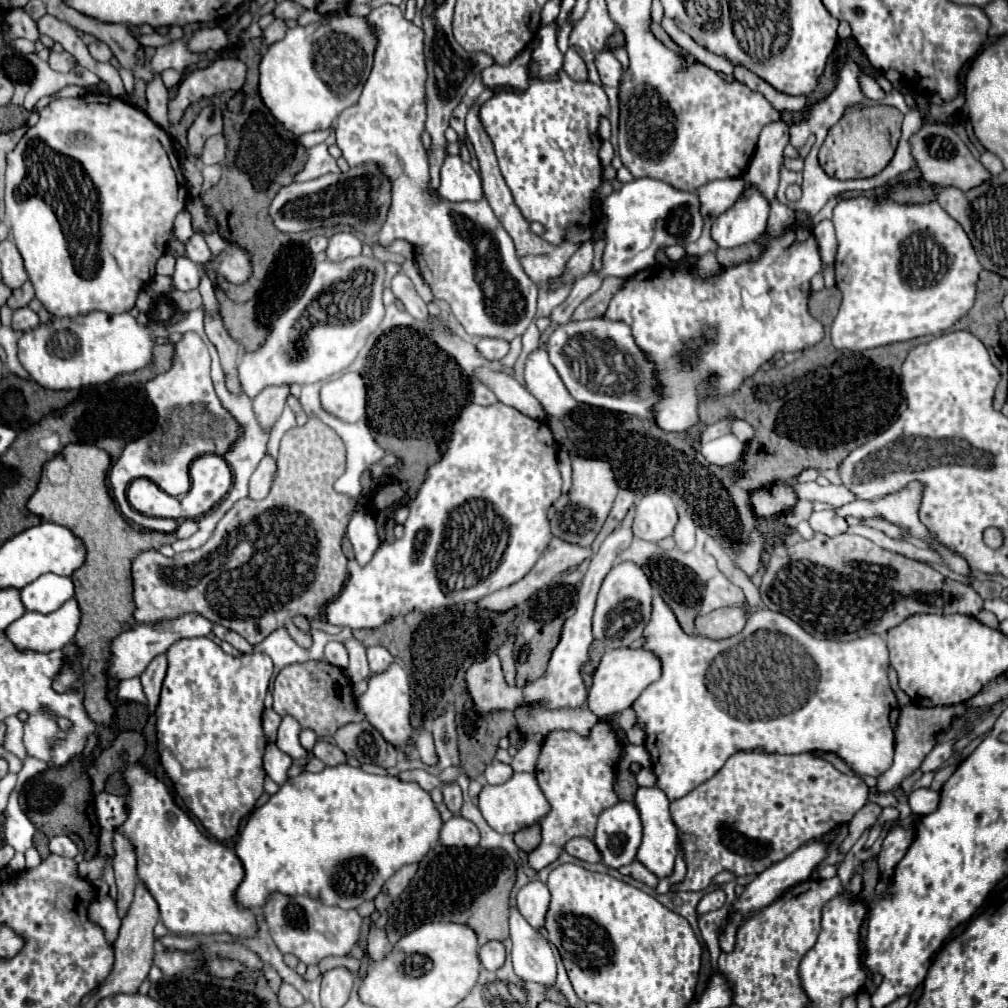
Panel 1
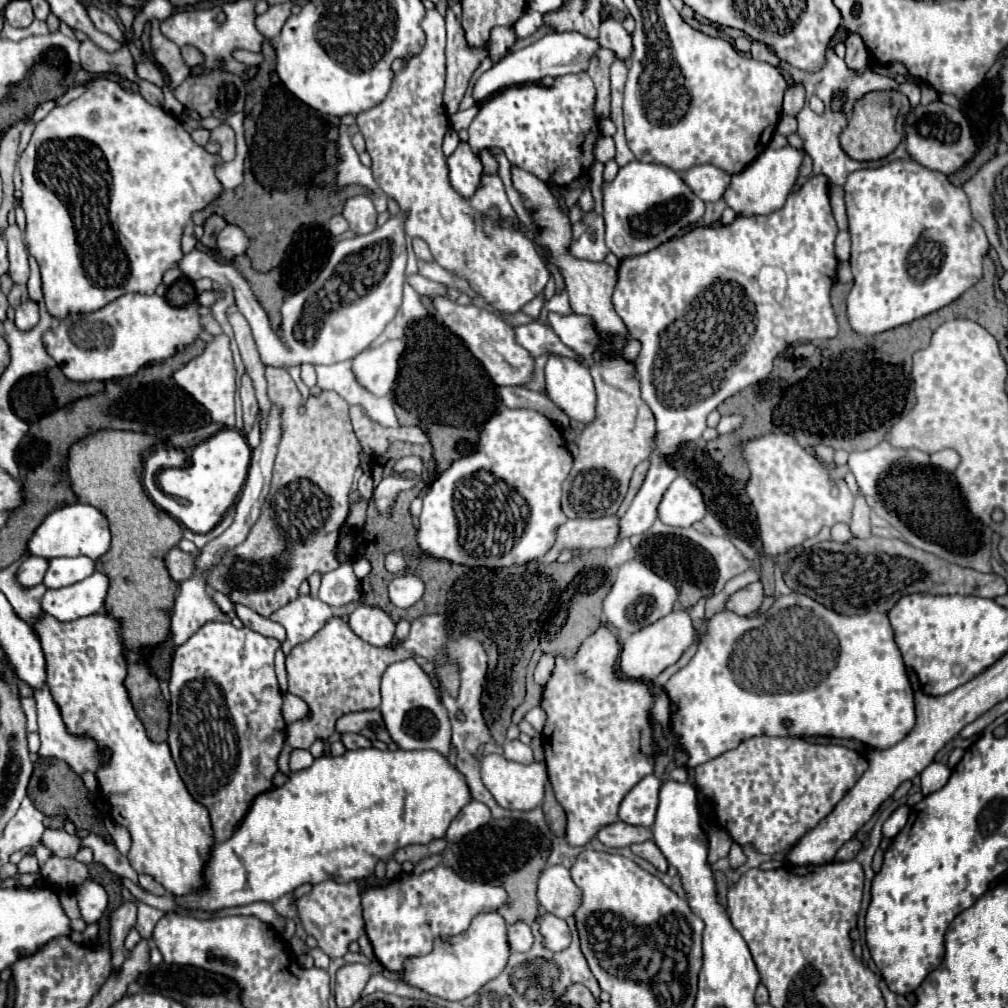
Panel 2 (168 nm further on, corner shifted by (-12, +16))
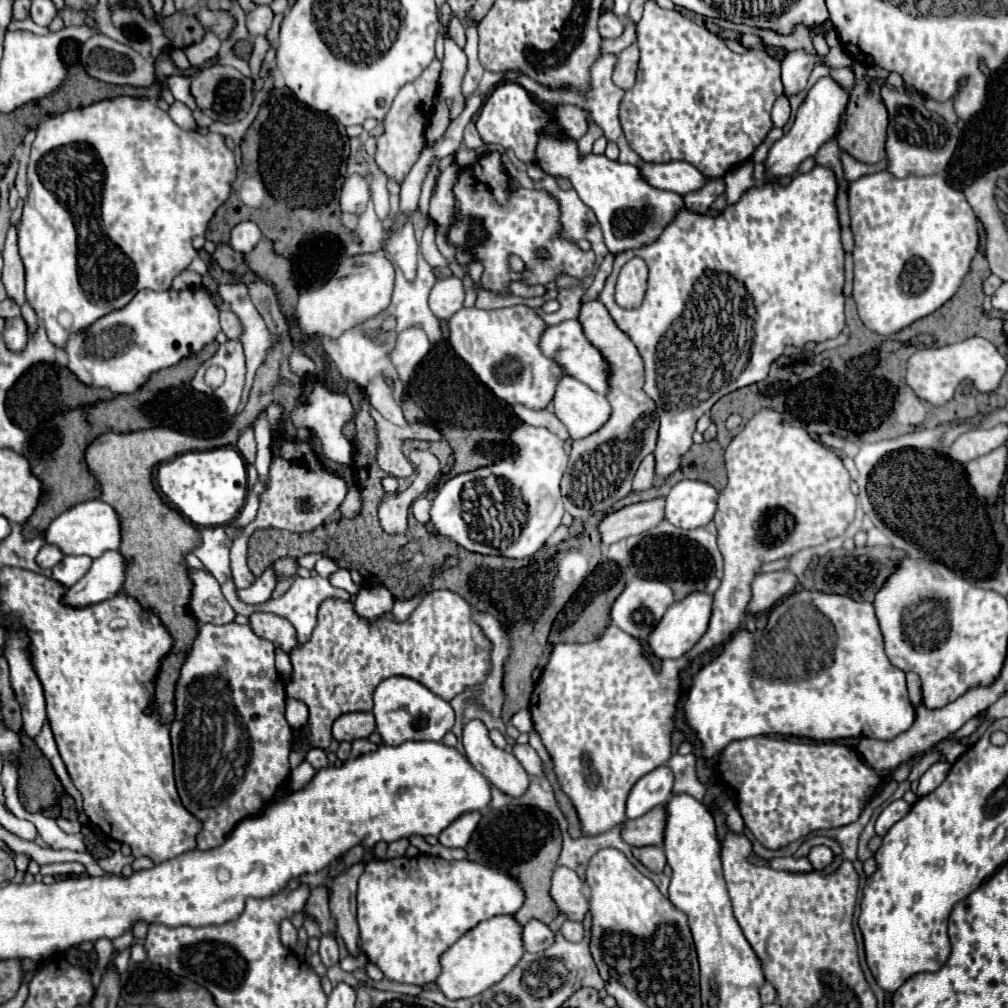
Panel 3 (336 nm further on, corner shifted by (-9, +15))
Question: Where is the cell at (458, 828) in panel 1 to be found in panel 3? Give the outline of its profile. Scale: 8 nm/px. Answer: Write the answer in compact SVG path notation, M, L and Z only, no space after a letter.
M477 811L463 813L439 835L439 843L445 847L465 847L471 833L475 831L475 825L479 823L479 819L481 819L481 813L477 813Z

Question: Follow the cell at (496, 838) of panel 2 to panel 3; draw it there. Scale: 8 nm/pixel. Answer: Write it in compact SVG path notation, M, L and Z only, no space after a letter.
M513 807L511 811L487 809L465 849L469 861L487 865L517 879L517 883L525 891L525 901L515 913L515 919L521 925L525 925L529 919L539 919L541 923L555 919L559 911L549 897L549 885L551 873L557 867L557 857L561 853L561 833L557 823L549 815L537 809L535 817L535 807Z

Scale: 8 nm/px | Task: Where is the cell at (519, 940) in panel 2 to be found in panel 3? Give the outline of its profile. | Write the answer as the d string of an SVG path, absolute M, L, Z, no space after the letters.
M531 919L523 927L523 949L525 951L529 951L529 953L541 953L543 949L547 949L547 945L551 945L551 941L553 941L553 933L541 921Z

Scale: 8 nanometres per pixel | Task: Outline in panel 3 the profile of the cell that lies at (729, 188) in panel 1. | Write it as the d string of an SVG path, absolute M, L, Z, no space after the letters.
M669 161L667 165L641 163L639 169L643 177L647 177L647 181L651 181L651 185L655 185L657 189L673 191L679 195L699 191L707 183L705 175L687 161Z

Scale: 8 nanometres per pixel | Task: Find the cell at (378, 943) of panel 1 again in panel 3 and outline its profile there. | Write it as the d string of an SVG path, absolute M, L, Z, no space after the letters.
M419 855L413 859L399 857L387 861L369 861L363 875L359 877L357 889L357 921L361 947L371 963L375 963L387 979L399 983L425 985L435 981L439 975L439 955L449 949L463 933L473 929L479 921L491 919L495 915L513 915L523 905L523 891L519 883L499 873L487 869L485 865L475 865L467 859L445 861L441 857Z

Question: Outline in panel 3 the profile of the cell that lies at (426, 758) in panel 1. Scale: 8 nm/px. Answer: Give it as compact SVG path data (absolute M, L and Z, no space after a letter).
M421 591L417 597L413 597L413 599L409 599L409 601L397 601L397 603L393 605L393 611L391 611L393 621L397 621L397 623L405 621L405 619L413 613L413 609L419 605L419 601L421 601L425 595L427 595L427 593Z

